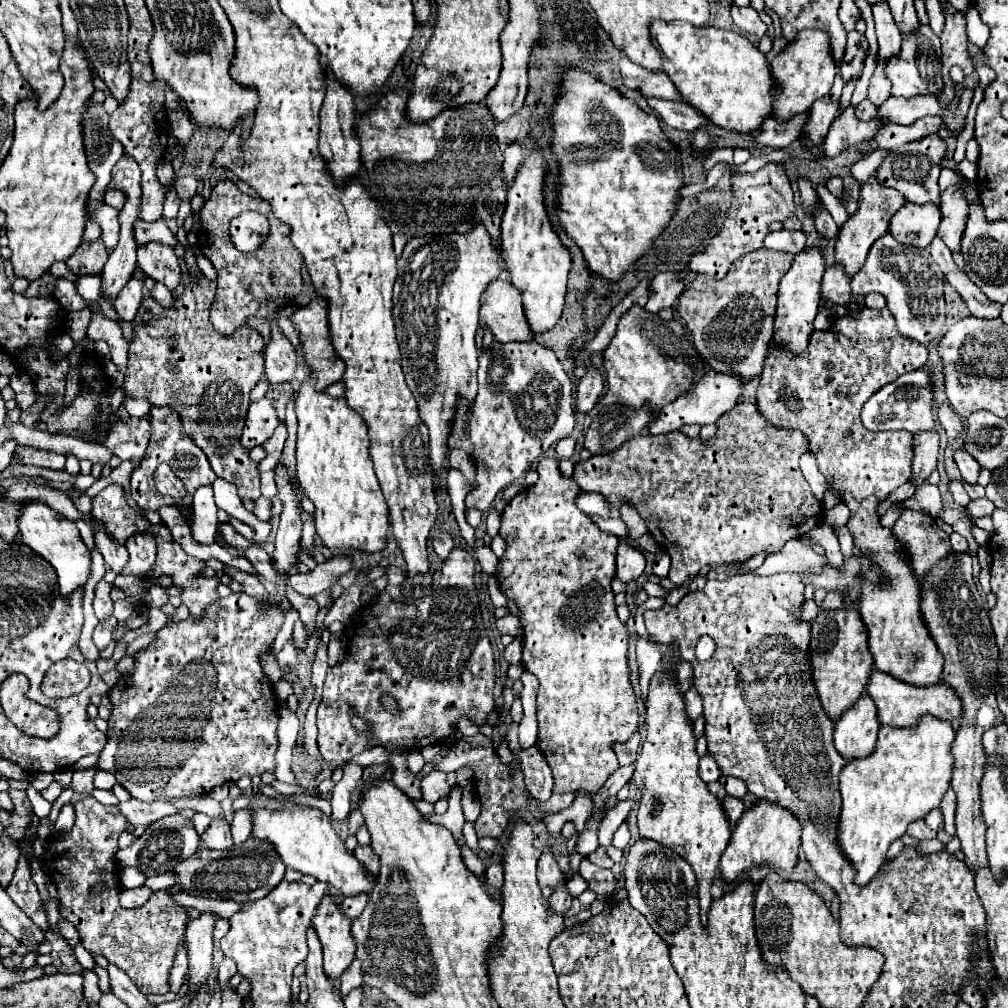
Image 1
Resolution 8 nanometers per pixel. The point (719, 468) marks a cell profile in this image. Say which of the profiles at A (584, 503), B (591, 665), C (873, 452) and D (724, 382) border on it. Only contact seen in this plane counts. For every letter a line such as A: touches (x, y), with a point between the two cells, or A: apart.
A: touches (601, 495)
B: touches (576, 484)
C: touches (783, 428)
D: touches (726, 412)

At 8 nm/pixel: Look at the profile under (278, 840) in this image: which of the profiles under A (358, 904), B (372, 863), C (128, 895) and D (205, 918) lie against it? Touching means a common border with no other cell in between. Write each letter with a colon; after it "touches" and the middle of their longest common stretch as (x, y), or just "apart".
A: touches (356, 895)
B: touches (363, 864)
C: apart
D: apart

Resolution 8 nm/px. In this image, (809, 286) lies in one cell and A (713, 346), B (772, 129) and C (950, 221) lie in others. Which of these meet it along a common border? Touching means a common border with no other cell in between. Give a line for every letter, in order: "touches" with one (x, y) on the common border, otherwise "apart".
A: touches (777, 297)
B: apart
C: apart

